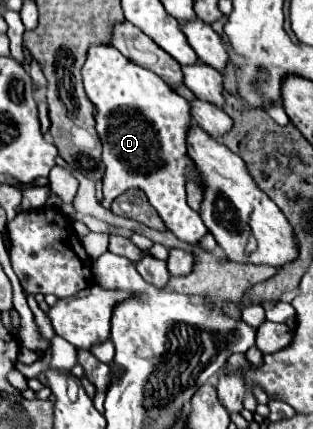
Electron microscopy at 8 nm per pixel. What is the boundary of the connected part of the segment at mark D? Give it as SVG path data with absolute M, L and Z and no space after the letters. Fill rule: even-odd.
M91 45L83 65L83 85L95 105L97 131L103 141L103 201L105 209L127 189L143 189L149 203L181 241L199 243L207 233L199 213L187 205L185 181L193 177L193 161L187 157L189 103L177 95L153 71L131 63L111 45Z

